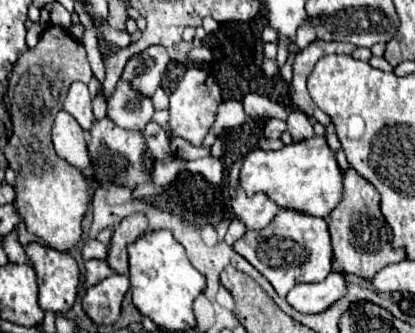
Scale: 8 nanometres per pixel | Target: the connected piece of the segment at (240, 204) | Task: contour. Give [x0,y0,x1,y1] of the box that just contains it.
[231,190,279,230]

